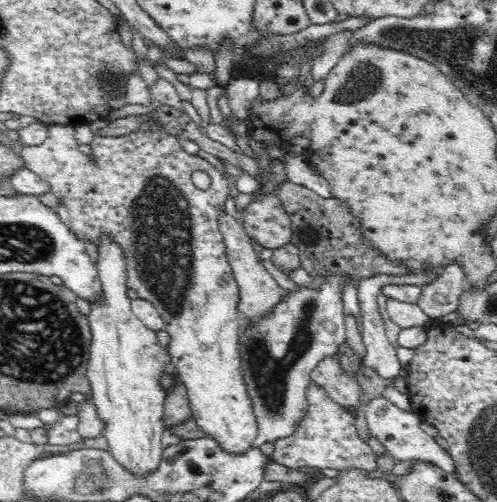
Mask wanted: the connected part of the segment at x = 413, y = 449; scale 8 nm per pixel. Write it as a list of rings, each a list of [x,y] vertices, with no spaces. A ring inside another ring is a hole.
[[[388,398],[378,399],[369,406],[366,418],[369,422],[369,432],[380,439],[387,452],[392,453],[398,461],[425,461],[439,466],[450,475],[458,474],[451,456],[446,454],[446,449],[440,446],[435,436],[427,434],[422,429],[423,420],[414,410],[402,409]]]

